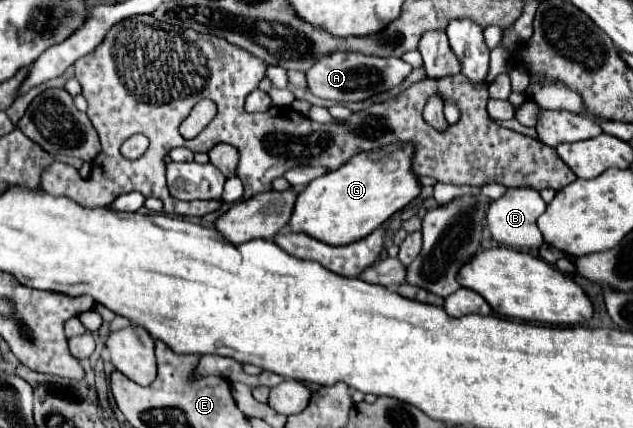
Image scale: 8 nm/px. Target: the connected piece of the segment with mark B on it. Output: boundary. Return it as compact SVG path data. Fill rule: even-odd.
M509 187L503 197L491 201L487 205L487 221L491 235L497 243L507 247L521 247L521 249L535 249L541 247L543 237L537 229L537 217L545 211L545 201L541 199L539 191L531 187Z

